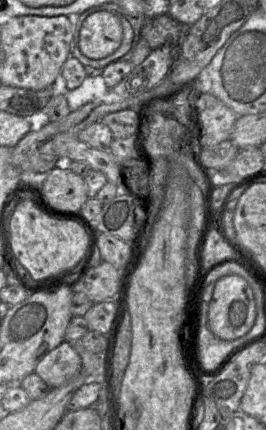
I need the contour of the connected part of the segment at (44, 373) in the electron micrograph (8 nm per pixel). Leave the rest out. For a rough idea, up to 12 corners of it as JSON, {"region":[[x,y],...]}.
{"region":[[63,341],[34,372],[51,389],[81,373],[79,354]]}

